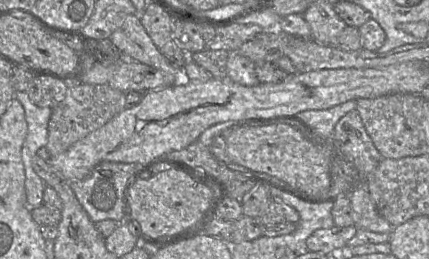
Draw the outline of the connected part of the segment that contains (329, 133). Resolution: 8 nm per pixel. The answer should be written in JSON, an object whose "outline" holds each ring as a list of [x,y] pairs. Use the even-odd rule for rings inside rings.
{"outline":[[[348,100],[329,109],[305,110],[297,115],[307,130],[311,129],[321,139],[332,140],[337,122],[356,108],[356,100]]]}

